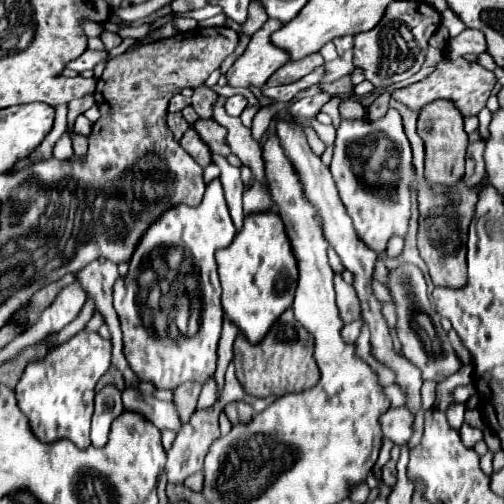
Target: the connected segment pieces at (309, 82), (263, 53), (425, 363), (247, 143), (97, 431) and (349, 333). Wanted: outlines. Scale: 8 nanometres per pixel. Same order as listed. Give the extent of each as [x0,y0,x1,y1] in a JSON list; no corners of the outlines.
[[262,67,324,103],[226,19,288,89],[388,263,462,383],[214,97,264,181],[90,385,124,447],[342,321,362,343]]

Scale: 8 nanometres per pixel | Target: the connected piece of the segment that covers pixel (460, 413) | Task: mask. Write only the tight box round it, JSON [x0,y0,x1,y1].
[445,403,467,430]

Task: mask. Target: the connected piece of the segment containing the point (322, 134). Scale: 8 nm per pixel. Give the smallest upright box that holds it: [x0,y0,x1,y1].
[296,117,334,147]

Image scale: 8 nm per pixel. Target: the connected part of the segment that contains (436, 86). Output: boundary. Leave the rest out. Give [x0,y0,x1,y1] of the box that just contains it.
[394,51,496,117]

